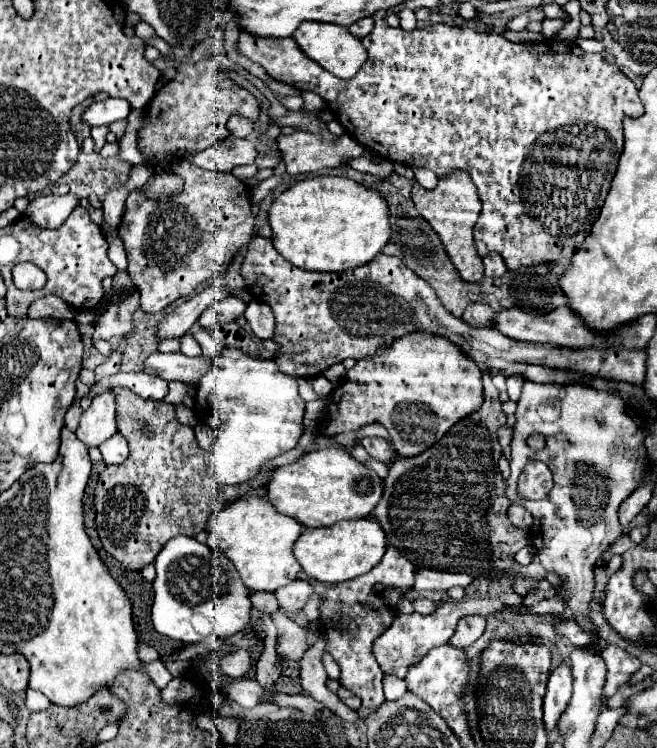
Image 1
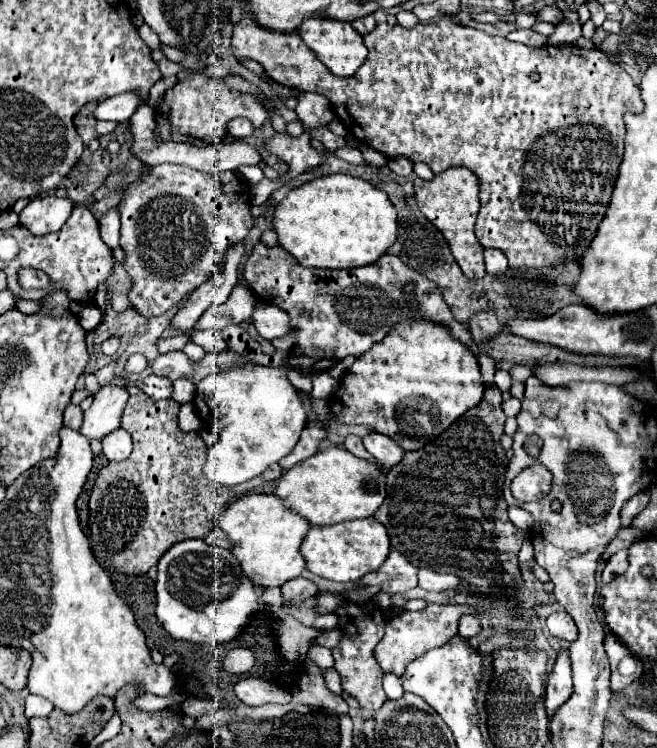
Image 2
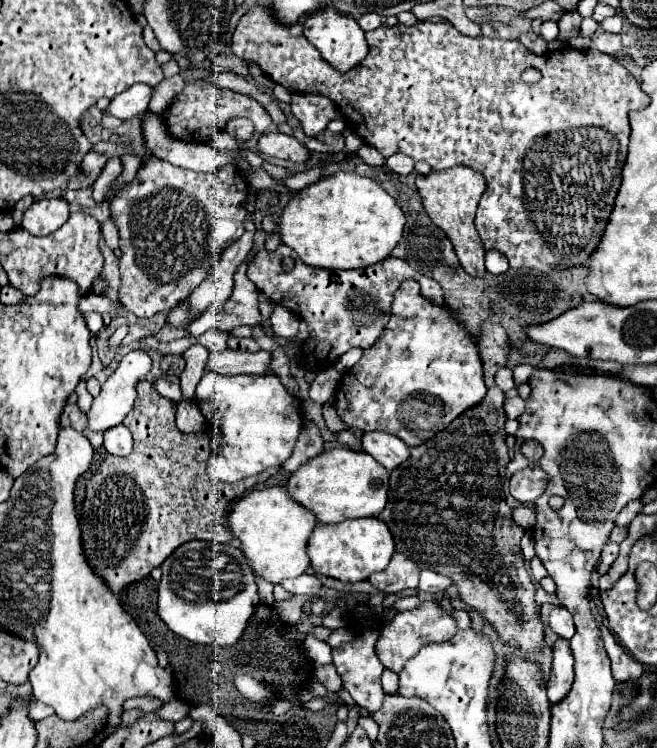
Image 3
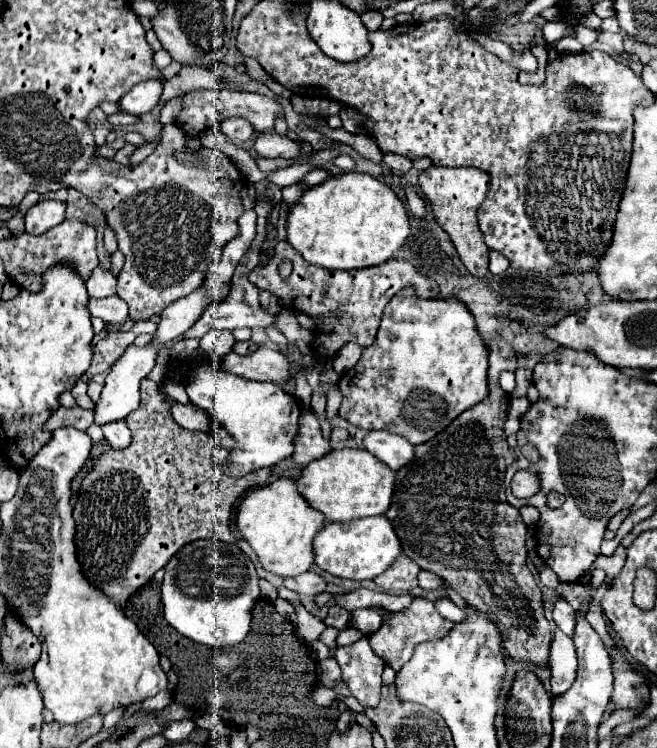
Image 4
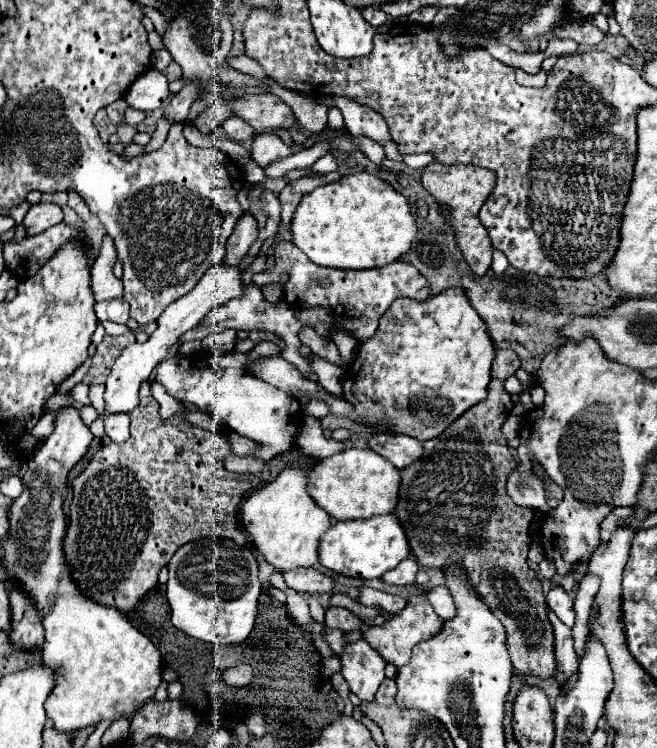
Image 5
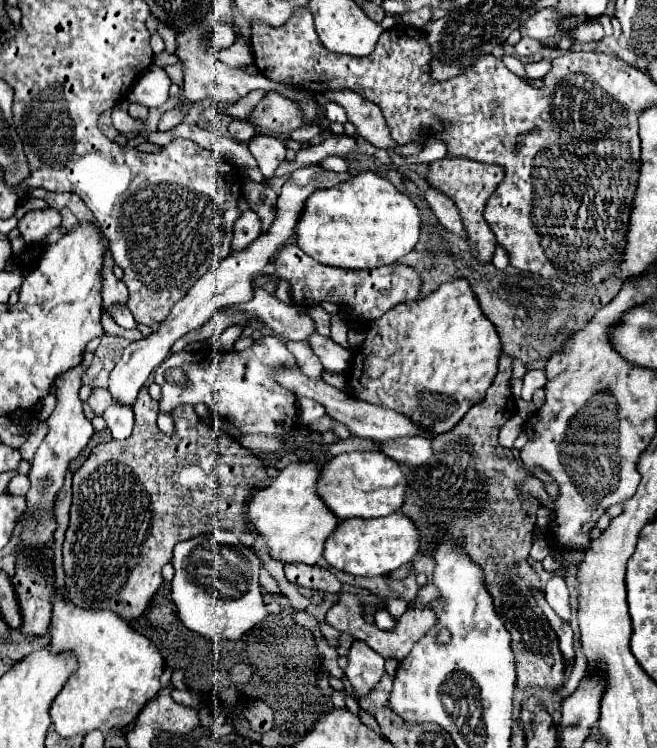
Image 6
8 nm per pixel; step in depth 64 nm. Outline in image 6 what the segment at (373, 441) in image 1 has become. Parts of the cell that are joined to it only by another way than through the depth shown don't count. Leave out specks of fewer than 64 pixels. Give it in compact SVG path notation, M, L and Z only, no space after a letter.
M414 436L414 438L380 442L380 444L382 444L382 452L392 460L396 460L398 464L420 466L432 458L432 442L428 438Z

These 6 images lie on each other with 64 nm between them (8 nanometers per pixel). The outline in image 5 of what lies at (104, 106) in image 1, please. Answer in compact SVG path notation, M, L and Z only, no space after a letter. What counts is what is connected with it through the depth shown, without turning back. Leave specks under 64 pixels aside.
M150 68L144 76L140 76L140 80L136 80L136 84L132 84L132 88L126 94L128 106L144 112L164 108L168 104L168 98L168 80L156 68Z

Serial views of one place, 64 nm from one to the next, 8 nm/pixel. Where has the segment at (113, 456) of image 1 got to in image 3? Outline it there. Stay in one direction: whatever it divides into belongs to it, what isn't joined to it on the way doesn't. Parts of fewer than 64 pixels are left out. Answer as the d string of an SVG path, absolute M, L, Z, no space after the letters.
M120 424L120 426L110 428L108 432L104 432L104 448L108 450L108 454L128 456L132 452L132 434L130 434L130 430L124 424Z

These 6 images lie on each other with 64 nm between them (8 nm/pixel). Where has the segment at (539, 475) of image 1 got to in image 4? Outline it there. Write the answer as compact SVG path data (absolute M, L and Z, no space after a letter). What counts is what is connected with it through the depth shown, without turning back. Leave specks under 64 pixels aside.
M522 470L522 472L516 472L514 480L512 480L512 492L518 496L518 498L526 498L526 496L532 496L538 492L538 476L534 472L528 472L528 470Z

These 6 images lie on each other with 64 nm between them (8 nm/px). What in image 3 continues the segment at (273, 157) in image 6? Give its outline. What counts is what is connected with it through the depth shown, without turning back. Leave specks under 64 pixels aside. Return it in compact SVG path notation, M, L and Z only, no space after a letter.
M268 132L262 134L256 146L258 152L262 152L264 156L274 156L274 158L282 158L282 160L292 160L296 164L308 160L310 152L304 144L300 144L294 136L286 136L282 132Z

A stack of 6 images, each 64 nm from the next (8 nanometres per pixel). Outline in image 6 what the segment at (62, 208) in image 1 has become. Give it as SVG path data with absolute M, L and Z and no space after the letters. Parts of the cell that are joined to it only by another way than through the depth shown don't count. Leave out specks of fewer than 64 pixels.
M56 208L48 210L30 210L18 220L20 236L26 240L26 244L40 244L48 232L60 226L60 212Z

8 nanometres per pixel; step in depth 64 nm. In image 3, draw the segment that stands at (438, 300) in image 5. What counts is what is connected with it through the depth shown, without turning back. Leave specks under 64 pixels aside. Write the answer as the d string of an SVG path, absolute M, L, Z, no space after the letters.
M406 280L394 296L384 334L374 342L372 348L364 350L360 362L354 368L342 374L336 392L336 410L346 426L360 428L364 432L382 430L402 438L412 448L444 430L464 410L480 404L484 396L484 368L480 350L476 350L476 338L466 332L466 326L460 322L454 308L446 308L446 304L436 306L428 300L422 300L422 296L416 292L416 282Z

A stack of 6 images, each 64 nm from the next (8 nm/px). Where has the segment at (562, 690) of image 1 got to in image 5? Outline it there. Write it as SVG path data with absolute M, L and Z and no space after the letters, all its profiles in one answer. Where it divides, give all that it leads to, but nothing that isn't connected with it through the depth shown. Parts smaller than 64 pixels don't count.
M548 612L548 618L556 636L556 644L554 644L556 664L558 664L556 682L562 686L568 680L568 676L578 670L578 658L572 648L572 630L566 624L562 624L554 612Z

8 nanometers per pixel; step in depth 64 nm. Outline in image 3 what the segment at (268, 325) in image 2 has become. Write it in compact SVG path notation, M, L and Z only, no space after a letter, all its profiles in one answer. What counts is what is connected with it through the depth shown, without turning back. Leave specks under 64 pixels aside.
M276 306L272 316L270 316L270 326L272 326L272 332L276 336L282 336L286 340L294 340L296 334L298 334L298 322L300 318L290 312L288 308L284 306Z

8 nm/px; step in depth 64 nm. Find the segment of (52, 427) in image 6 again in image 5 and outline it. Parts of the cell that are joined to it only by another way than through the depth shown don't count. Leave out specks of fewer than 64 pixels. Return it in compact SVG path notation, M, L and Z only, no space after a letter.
M62 406L56 412L54 432L42 444L38 444L28 458L28 472L22 478L24 492L14 500L14 506L10 510L10 532L6 542L2 544L2 562L6 564L12 580L18 580L26 588L26 592L44 614L46 640L42 660L58 670L56 688L46 700L46 714L54 722L54 728L58 732L72 732L86 726L96 726L102 720L132 720L134 712L142 704L146 704L146 700L154 698L154 692L162 680L162 656L158 648L144 634L140 634L122 612L118 612L116 608L100 606L80 596L80 590L72 582L70 570L64 560L62 540L66 534L66 522L62 502L66 498L66 476L72 466L86 454L92 438L94 436L90 432L90 426L82 422L78 408Z

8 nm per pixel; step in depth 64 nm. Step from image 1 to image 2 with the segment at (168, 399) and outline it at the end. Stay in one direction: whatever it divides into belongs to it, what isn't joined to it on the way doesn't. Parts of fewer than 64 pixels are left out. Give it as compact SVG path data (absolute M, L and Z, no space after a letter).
M180 378L174 382L174 396L172 400L176 400L178 404L186 404L192 402L196 396L196 384L188 378Z

